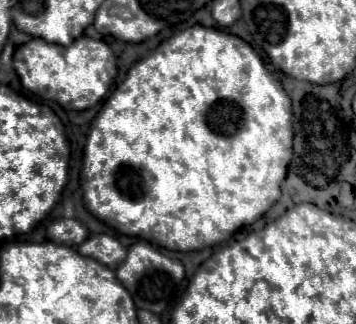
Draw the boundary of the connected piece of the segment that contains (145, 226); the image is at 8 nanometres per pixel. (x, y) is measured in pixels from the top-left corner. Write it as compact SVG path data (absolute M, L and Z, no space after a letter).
M197 23L185 31L173 34L173 37L163 41L155 51L151 51L151 54L135 63L127 71L127 79L117 85L105 99L99 115L91 125L84 149L81 183L85 193L85 205L97 219L111 225L120 234L141 237L171 251L197 251L213 247L221 241L227 241L237 229L253 225L281 197L281 181L287 175L287 167L293 155L291 117L293 113L289 95L285 93L281 81L271 71L267 71L255 49L237 35L203 27Z

